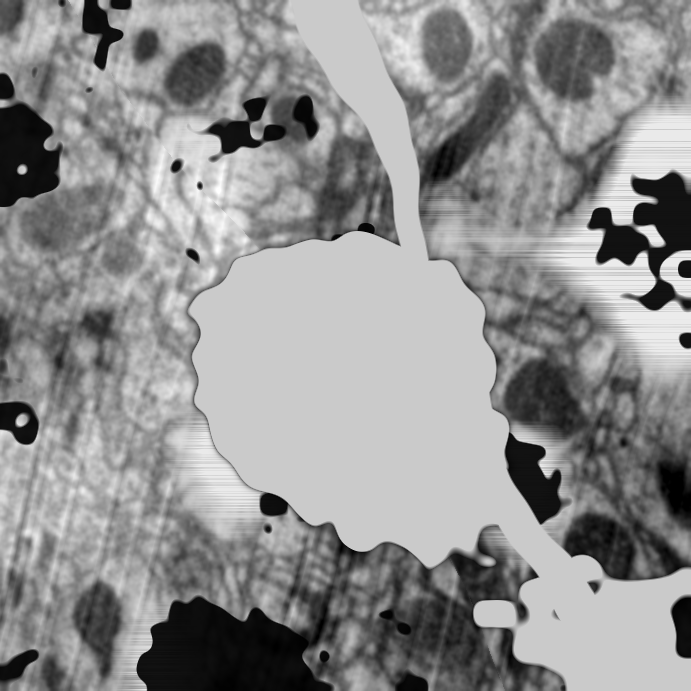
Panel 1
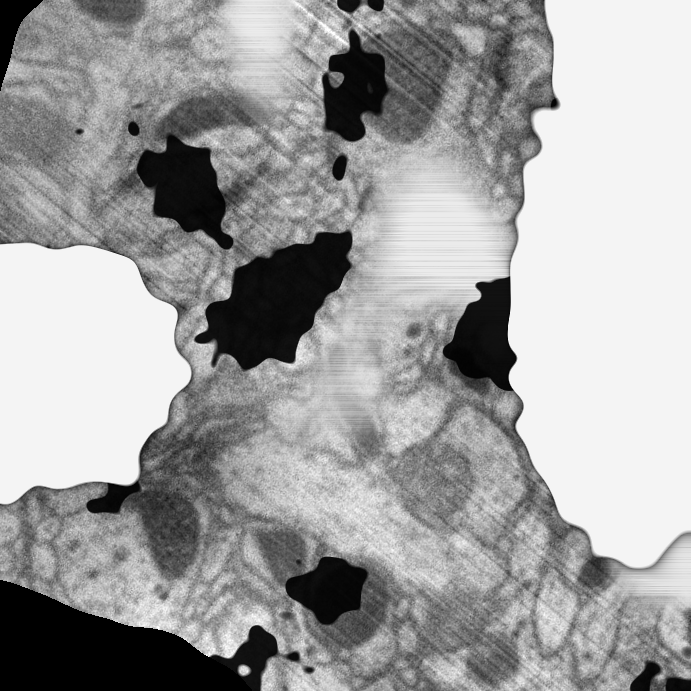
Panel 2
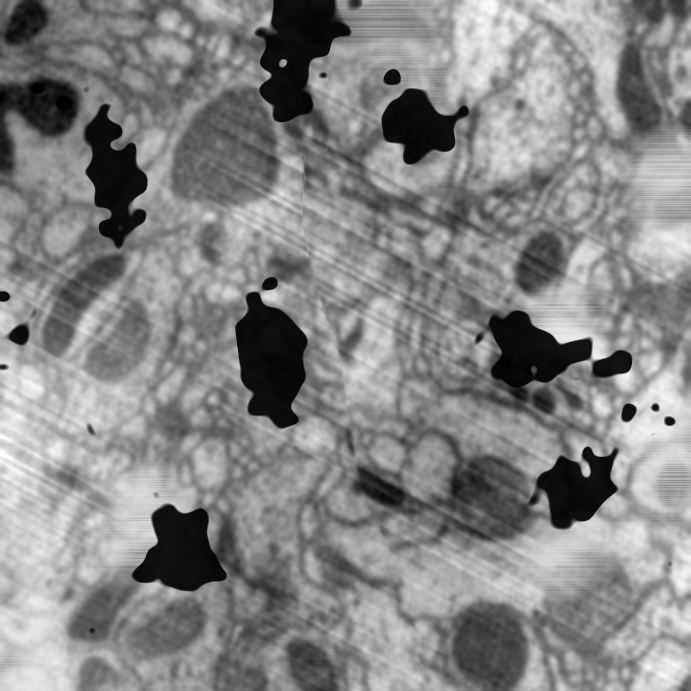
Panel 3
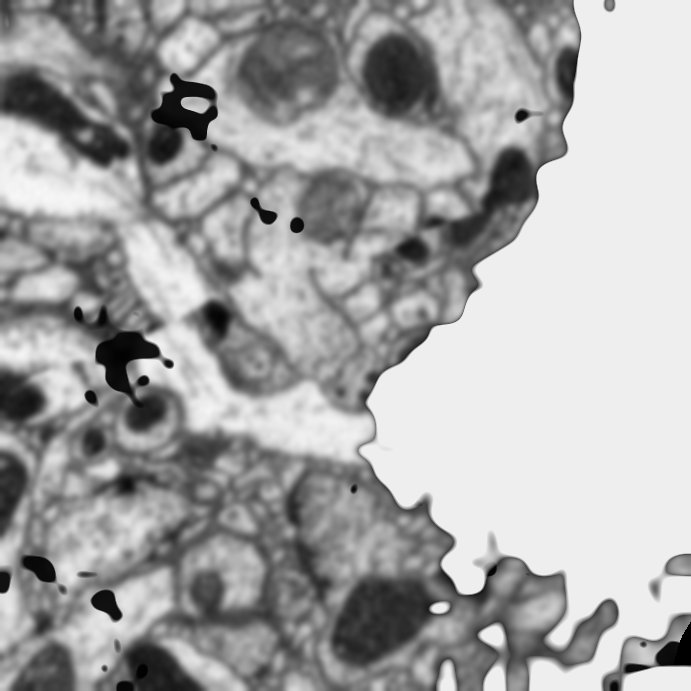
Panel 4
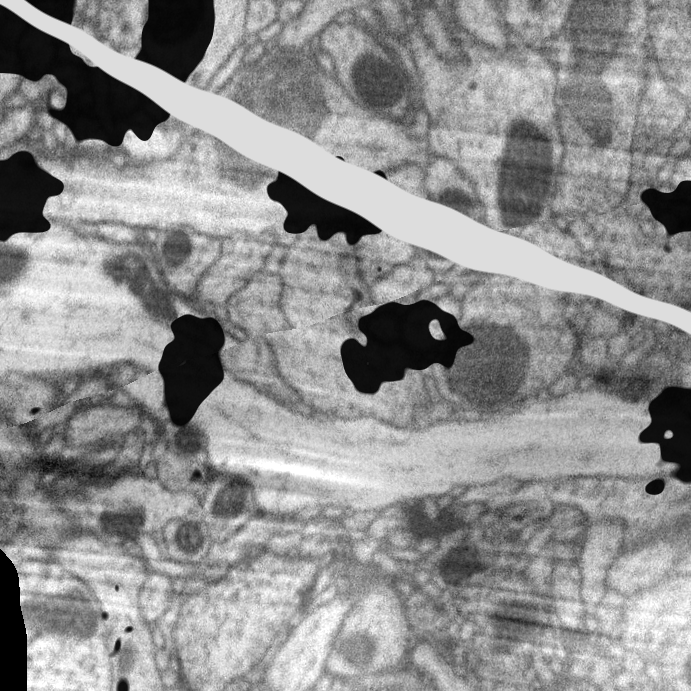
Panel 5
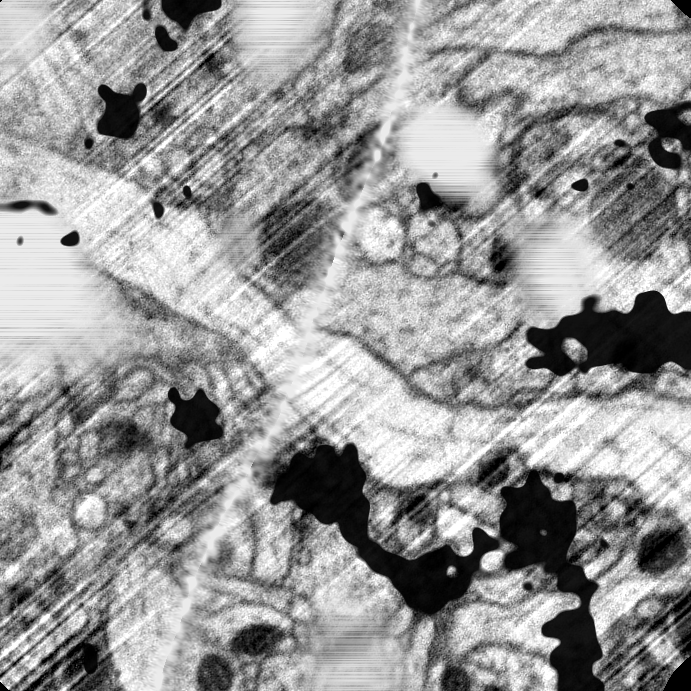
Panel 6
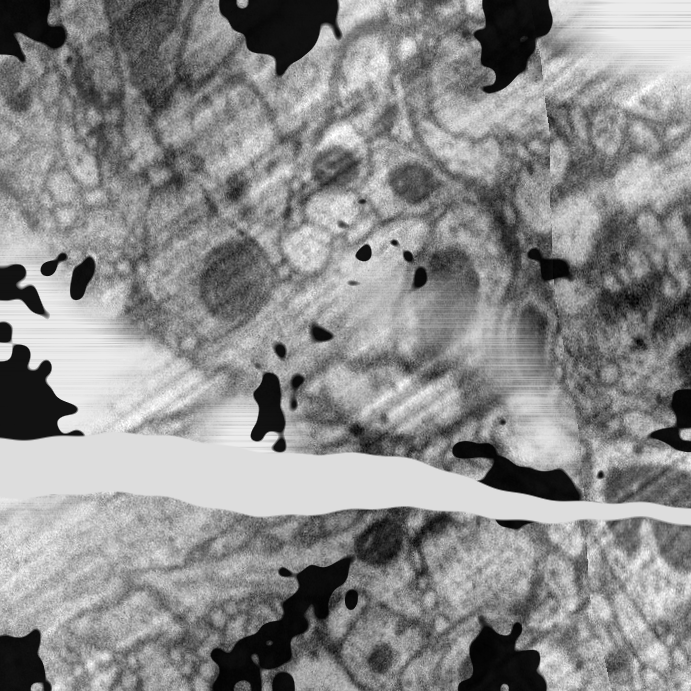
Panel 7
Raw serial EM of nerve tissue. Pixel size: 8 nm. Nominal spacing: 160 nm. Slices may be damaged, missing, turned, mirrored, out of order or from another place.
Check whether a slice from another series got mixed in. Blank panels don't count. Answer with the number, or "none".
none

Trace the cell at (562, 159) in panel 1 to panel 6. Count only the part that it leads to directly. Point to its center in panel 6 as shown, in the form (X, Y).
(411, 323)

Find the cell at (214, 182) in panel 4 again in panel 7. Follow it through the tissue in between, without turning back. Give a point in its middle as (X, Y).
(483, 163)

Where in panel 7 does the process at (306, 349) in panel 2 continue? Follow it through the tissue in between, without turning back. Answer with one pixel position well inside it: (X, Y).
(309, 249)

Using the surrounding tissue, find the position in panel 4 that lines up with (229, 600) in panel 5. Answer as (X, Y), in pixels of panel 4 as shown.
(116, 510)

